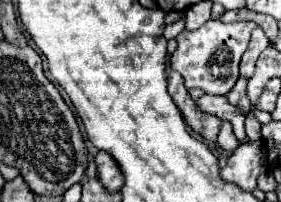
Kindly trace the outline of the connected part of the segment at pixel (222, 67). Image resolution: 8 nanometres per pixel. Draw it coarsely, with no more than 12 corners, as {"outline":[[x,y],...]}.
{"outline":[[257,22],[183,30],[171,66],[187,88],[227,94]]}

